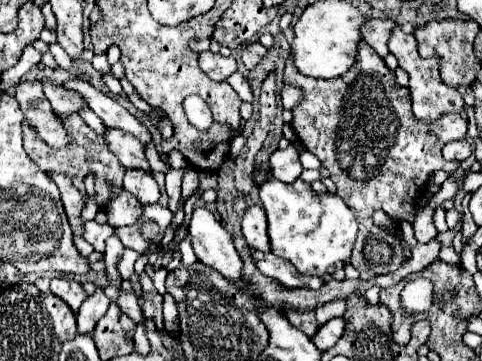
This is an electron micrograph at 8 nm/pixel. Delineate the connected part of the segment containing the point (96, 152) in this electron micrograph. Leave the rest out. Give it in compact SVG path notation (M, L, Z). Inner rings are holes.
M70 115L66 119L62 119L62 123L66 125L66 131L72 135L72 147L64 147L64 149L52 149L48 147L40 137L34 135L32 127L24 121L24 149L28 151L28 155L32 157L34 163L38 163L38 167L44 173L60 173L72 179L72 183L76 185L78 191L84 193L84 175L86 173L94 173L96 175L96 203L102 207L108 201L110 195L110 185L122 187L122 177L126 173L124 165L118 161L116 155L112 155L112 151L108 149L108 145L104 143L102 135L96 135L84 121L80 115Z

